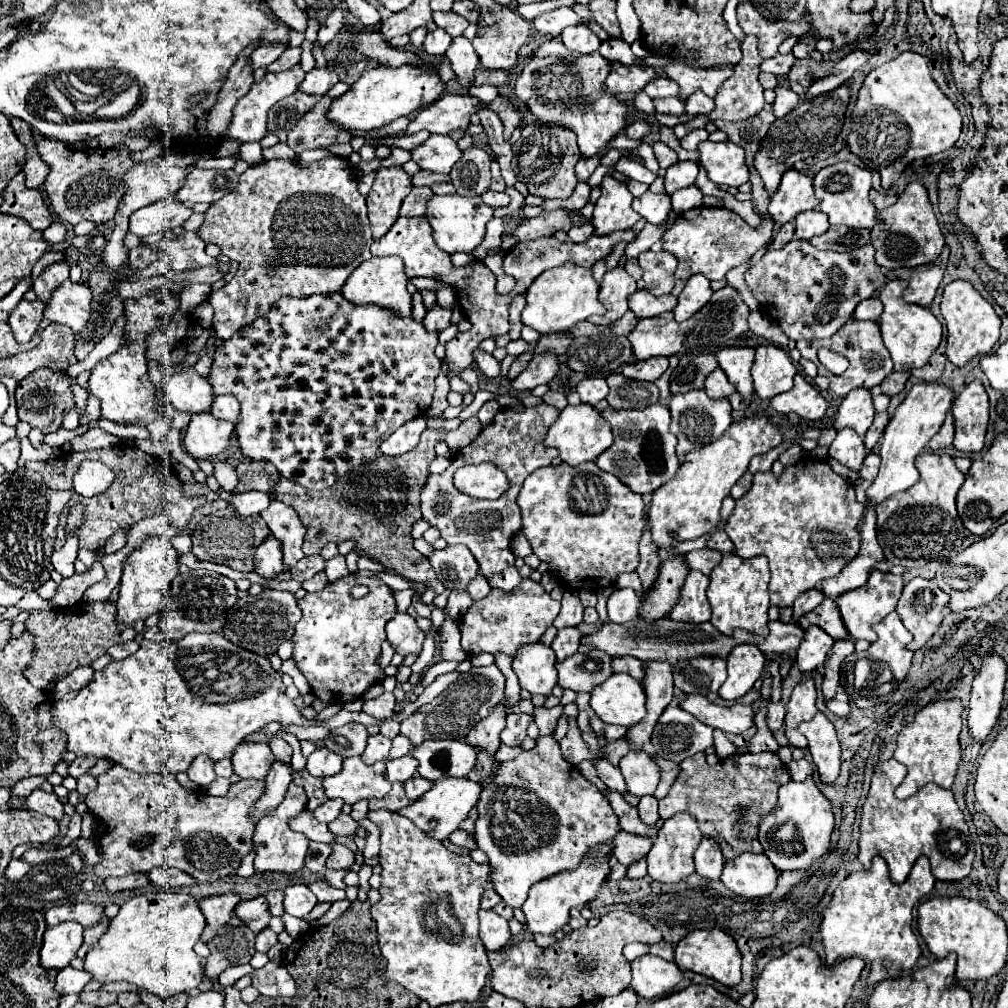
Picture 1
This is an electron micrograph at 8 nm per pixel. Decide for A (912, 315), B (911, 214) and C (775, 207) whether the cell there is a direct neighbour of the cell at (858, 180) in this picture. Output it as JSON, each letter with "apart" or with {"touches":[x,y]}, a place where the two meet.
{"A":"apart","B":{"touches":[877,222]},"C":{"touches":[814,193]}}

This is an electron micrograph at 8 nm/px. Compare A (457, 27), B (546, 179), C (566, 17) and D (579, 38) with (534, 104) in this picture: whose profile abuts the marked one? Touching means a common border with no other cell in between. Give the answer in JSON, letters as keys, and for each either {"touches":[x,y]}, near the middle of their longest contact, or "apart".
{"A":"apart","B":{"touches":[567,127]},"C":{"touches":[552,36]},"D":{"touches":[574,50]}}

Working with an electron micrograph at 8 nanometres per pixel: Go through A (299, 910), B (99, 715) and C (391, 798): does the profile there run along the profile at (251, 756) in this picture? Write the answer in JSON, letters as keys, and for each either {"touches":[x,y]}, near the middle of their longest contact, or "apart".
{"A":"apart","B":{"touches":[235,748]},"C":"apart"}

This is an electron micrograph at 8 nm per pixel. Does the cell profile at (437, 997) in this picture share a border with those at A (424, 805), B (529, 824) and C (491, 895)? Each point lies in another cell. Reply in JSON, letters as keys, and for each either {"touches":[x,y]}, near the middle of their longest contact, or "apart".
{"A":{"touches":[419,828]},"B":{"touches":[489,873]},"C":{"touches":[482,895]}}

